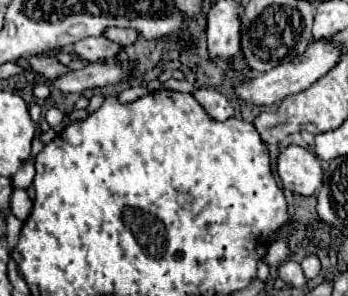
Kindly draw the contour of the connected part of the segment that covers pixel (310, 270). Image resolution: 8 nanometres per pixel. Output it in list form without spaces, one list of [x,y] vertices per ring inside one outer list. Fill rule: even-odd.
[[[315,255],[303,259],[301,265],[305,267],[305,275],[307,275],[307,279],[315,279],[315,277],[319,275],[319,271],[321,271],[321,263],[319,263],[319,259],[317,259]]]

